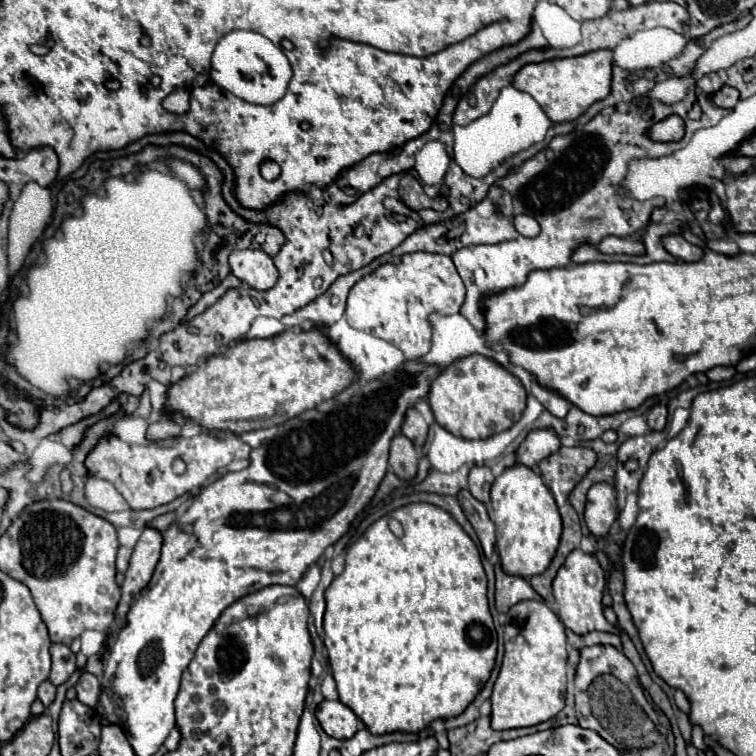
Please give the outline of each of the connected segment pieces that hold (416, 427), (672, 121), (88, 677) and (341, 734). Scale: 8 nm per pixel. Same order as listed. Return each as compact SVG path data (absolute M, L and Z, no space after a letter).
M415 408L407 410L405 422L403 422L403 436L407 436L415 444L415 448L421 448L425 444L427 430L429 430L429 426L425 424L423 416Z
M669 116L667 120L655 124L651 130L649 130L649 136L653 140L659 140L659 142L669 142L669 140L681 140L685 134L685 128L683 128L683 120L679 116Z
M83 672L79 682L77 682L77 698L89 706L89 708L99 708L99 700L101 700L101 682L97 676Z
M323 700L317 710L315 716L321 724L321 728L325 730L325 734L329 734L331 738L337 740L345 740L355 736L357 726L359 726L359 718L353 714L351 708L347 708L345 704L341 704L339 700Z

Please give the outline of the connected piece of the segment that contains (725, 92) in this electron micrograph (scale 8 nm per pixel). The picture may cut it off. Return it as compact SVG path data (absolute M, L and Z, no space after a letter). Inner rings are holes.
M723 86L717 94L713 94L713 102L715 102L719 108L731 110L731 108L735 108L735 104L739 102L739 92L737 92L735 88Z

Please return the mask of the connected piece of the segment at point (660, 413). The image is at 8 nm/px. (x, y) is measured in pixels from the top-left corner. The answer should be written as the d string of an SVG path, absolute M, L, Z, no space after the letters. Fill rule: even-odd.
M655 406L647 414L647 426L649 430L665 430L667 426L667 408L665 406Z

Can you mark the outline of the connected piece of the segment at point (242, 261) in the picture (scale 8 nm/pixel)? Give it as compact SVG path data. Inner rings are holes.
M237 250L229 256L231 272L253 290L269 290L275 286L279 272L273 260L259 250Z

